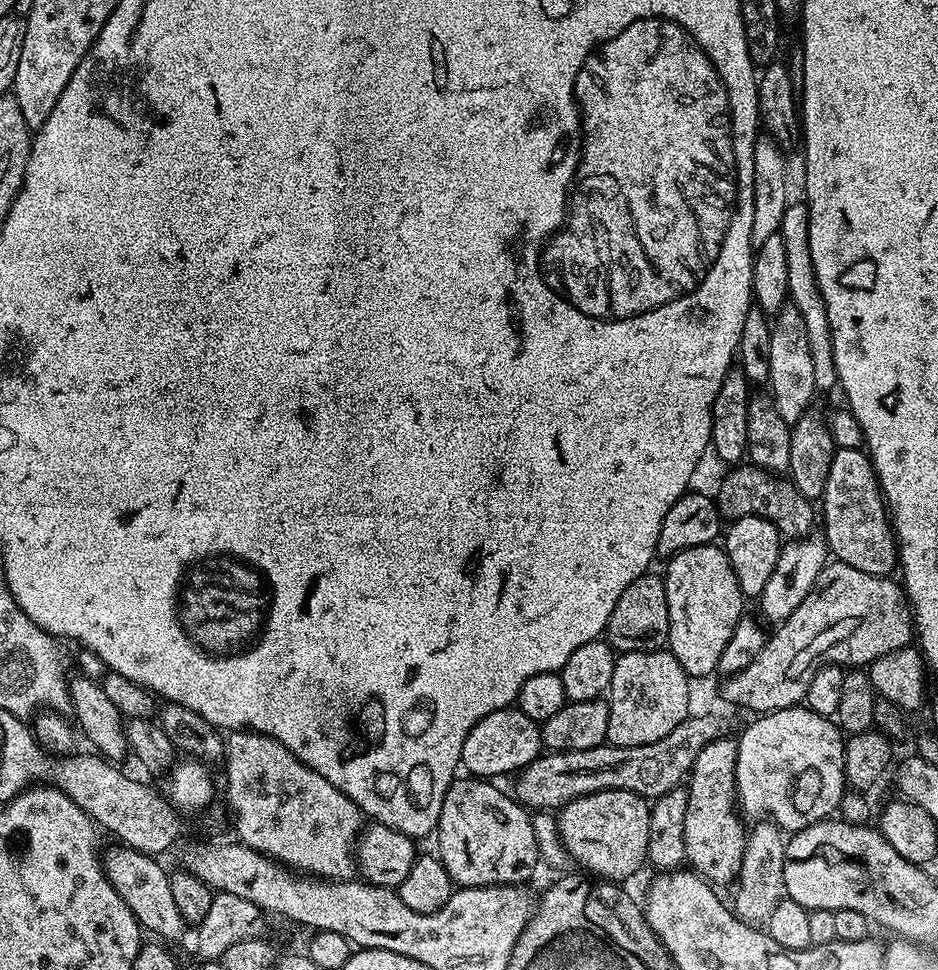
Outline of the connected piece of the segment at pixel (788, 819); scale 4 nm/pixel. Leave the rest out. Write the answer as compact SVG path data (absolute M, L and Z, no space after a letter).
M806 706L780 708L777 712L757 715L756 720L738 736L736 763L736 803L749 821L770 817L785 834L800 832L819 820L827 820L840 807L846 785L844 782L844 742L839 727L829 717L814 714Z

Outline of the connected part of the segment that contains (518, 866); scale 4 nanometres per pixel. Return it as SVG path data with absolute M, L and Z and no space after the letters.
M488 778L453 779L446 790L442 802L442 814L436 823L434 841L435 851L440 857L446 874L450 874L453 885L461 888L477 888L478 886L499 886L500 884L527 885L536 864L541 863L538 842L534 838L534 826L529 809L519 804L507 791L495 788Z

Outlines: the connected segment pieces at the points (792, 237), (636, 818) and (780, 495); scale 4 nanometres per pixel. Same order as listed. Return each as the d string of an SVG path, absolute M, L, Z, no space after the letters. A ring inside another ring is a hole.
M798 200L789 203L780 223L780 233L785 243L786 266L789 267L788 295L791 305L799 310L804 320L810 354L814 363L814 380L817 391L833 390L839 380L833 360L833 344L830 342L829 319L826 318L826 308L821 291L818 290L817 275L814 274L814 264L810 253L809 210L807 203Z
M609 788L604 792L580 796L574 802L559 809L558 827L565 853L571 859L573 856L588 871L585 873L593 877L603 878L608 882L624 882L627 876L632 876L640 867L645 867L650 842L650 804L643 796L626 790L610 790Z
M736 466L720 484L718 507L725 517L761 516L772 521L772 525L779 530L785 541L803 540L813 531L812 523L817 523L818 512L814 509L813 501L798 494L791 479L781 478L779 475L766 472L757 466Z

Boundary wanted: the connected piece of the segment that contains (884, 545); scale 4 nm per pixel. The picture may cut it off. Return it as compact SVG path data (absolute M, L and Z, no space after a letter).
M860 448L836 449L826 474L823 504L822 535L829 553L839 563L862 570L862 574L891 577L898 564L898 541L867 451Z

